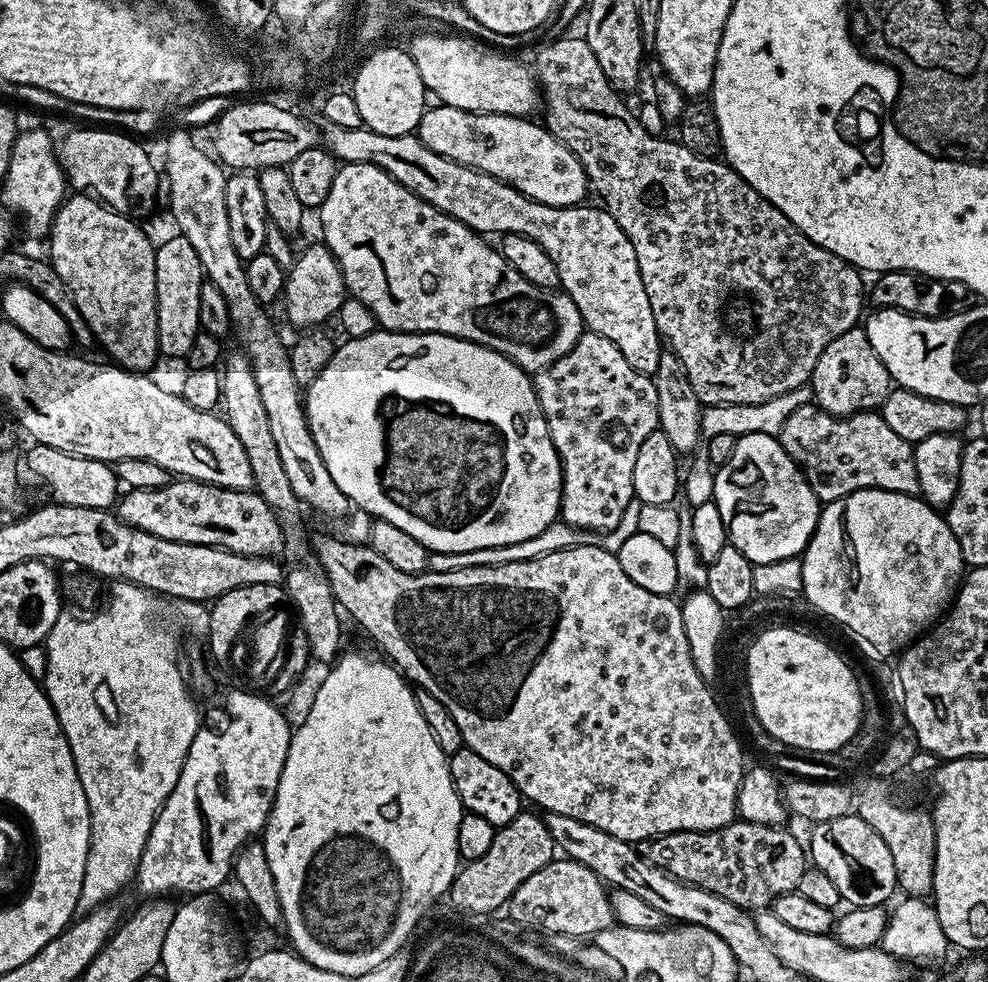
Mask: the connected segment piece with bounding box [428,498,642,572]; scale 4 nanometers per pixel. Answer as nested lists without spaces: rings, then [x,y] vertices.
[[[632,499],[630,505],[626,508],[626,513],[622,514],[622,519],[618,522],[618,525],[606,533],[599,534],[587,532],[584,529],[572,528],[565,524],[564,521],[558,520],[547,527],[542,534],[538,534],[524,542],[512,543],[510,546],[490,547],[468,552],[433,552],[428,557],[428,568],[433,572],[449,572],[450,570],[479,568],[486,565],[509,564],[510,562],[532,560],[534,557],[554,553],[560,549],[577,548],[580,545],[592,544],[598,544],[600,548],[607,550],[607,552],[618,554],[622,548],[622,543],[638,532],[641,506],[640,500]]]

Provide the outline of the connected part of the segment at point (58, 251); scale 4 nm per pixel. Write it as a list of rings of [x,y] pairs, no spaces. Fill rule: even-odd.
[[[72,194],[65,199],[64,203],[56,209],[56,217],[52,219],[50,229],[50,241],[52,240],[52,256],[50,255],[50,263],[54,271],[58,274],[58,278],[62,278],[62,282],[68,288],[68,292],[72,295],[72,301],[76,304],[76,309],[82,314],[82,318],[86,322],[86,326],[92,331],[93,341],[108,351],[107,359],[115,362],[119,367],[126,368],[130,372],[147,373],[148,368],[152,368],[158,361],[160,356],[160,347],[158,346],[158,314],[156,313],[156,250],[157,245],[152,244],[152,240],[135,224],[125,213],[117,212],[112,207],[107,207],[100,200],[93,198],[88,194]]]

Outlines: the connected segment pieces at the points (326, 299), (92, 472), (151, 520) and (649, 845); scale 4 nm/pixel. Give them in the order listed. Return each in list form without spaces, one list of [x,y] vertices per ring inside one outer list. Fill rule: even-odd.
[[[323,242],[312,244],[304,253],[297,255],[291,266],[287,269],[284,277],[284,289],[282,291],[282,303],[284,302],[284,316],[292,324],[297,324],[297,329],[307,330],[323,325],[323,320],[328,320],[339,313],[340,307],[343,306],[346,299],[346,289],[342,270],[334,258],[334,254],[328,249]]]
[[[33,443],[28,452],[28,468],[48,487],[53,501],[70,506],[86,506],[87,508],[111,509],[118,500],[118,481],[116,470],[111,463],[75,456],[66,450],[58,450],[54,446]]]
[[[176,478],[161,488],[125,491],[118,500],[118,515],[130,526],[170,542],[214,546],[247,556],[272,556],[284,542],[276,514],[259,492],[219,488],[200,480]]]
[[[737,818],[731,824],[709,832],[671,832],[652,840],[641,840],[638,851],[645,860],[666,870],[683,884],[710,890],[710,894],[718,894],[718,898],[726,898],[726,902],[734,902],[734,906],[739,908],[761,910],[767,909],[782,894],[795,892],[800,887],[800,879],[806,867],[806,848],[802,840],[786,829],[784,826]]]

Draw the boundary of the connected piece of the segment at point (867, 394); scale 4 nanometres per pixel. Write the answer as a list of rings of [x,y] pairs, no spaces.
[[[857,326],[846,330],[846,334],[838,334],[830,346],[818,358],[818,366],[814,366],[810,381],[812,395],[815,403],[820,405],[822,410],[826,410],[831,416],[853,416],[856,412],[870,412],[879,409],[880,403],[885,400],[894,387],[894,381],[889,376],[882,358],[874,354],[874,346],[870,346],[870,338],[865,334],[863,327]]]

